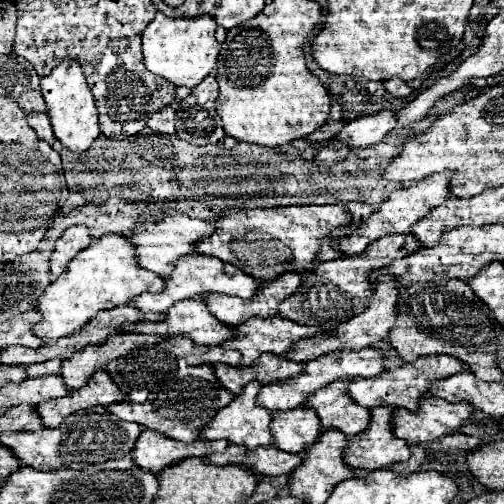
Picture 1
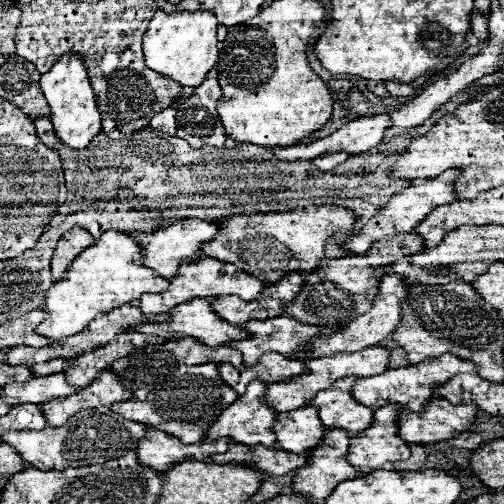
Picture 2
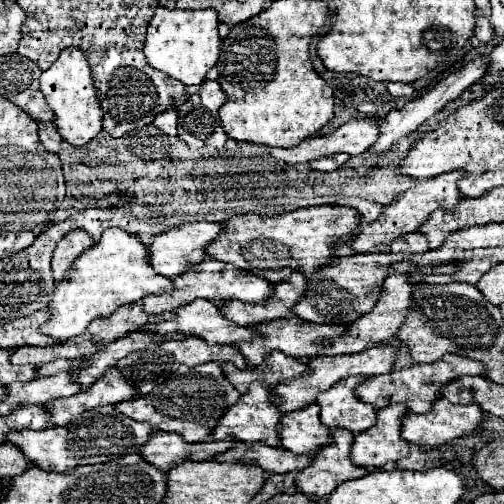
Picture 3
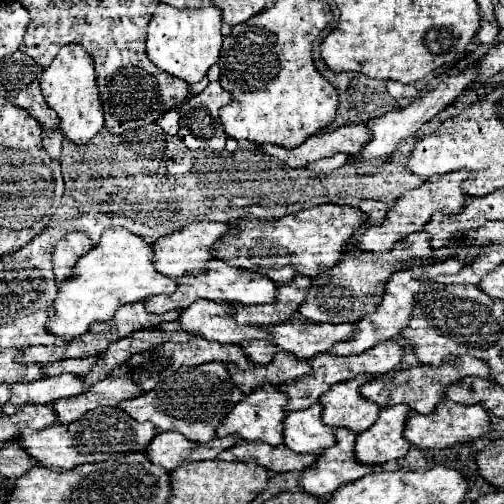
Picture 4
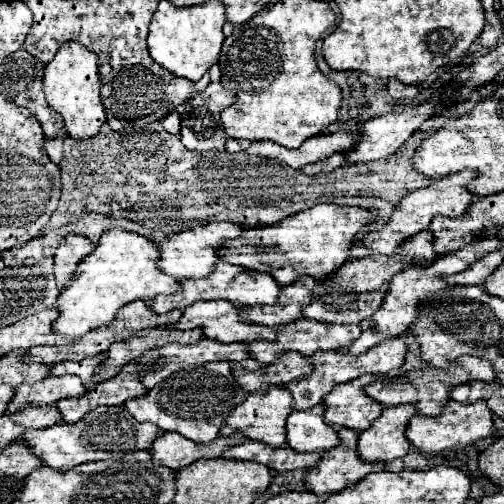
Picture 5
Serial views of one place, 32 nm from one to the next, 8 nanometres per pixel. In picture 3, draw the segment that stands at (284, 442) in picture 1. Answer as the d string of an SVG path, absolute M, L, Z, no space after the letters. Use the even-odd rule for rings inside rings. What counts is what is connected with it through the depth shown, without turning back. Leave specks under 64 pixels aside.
M318 404L284 414L278 432L282 436L282 446L294 454L314 456L318 450L332 444L330 428L322 424Z

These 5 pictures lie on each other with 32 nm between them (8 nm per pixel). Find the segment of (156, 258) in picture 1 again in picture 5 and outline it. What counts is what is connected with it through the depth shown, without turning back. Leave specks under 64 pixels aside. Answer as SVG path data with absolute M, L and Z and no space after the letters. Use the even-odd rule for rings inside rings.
M214 222L206 226L192 226L186 232L176 234L174 238L158 244L160 248L160 270L174 276L176 280L186 278L206 278L214 272L216 262L220 260L220 246L230 238L240 238L244 234L240 224L234 222Z

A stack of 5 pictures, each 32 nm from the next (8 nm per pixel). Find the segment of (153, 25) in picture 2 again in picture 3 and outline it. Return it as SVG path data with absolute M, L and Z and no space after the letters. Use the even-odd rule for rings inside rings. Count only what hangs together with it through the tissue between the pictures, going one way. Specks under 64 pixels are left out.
M158 6L150 24L144 42L144 54L148 64L156 70L184 82L184 84L200 84L206 78L206 72L218 62L222 38L218 34L218 12L214 8L204 10L170 10Z

